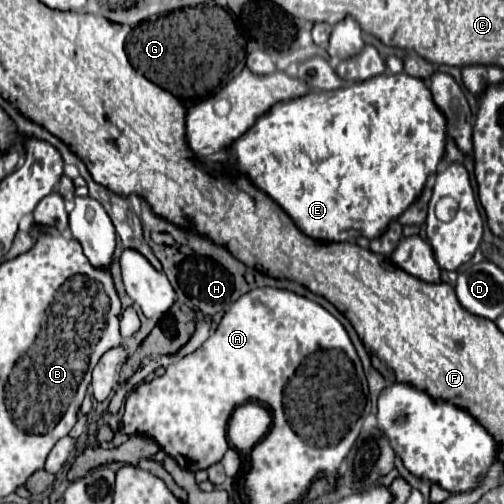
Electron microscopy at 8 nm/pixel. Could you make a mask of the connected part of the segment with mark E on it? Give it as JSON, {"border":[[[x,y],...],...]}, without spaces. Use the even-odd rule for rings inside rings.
{"border":[[[400,72],[400,74],[388,74],[388,76],[380,74],[366,82],[354,82],[354,84],[348,84],[346,88],[338,88],[332,92],[310,92],[290,102],[278,102],[276,106],[270,108],[270,112],[260,116],[258,122],[242,138],[234,142],[234,146],[230,148],[230,154],[232,154],[230,170],[244,172],[260,190],[264,190],[272,200],[276,200],[284,208],[284,212],[296,222],[296,226],[304,234],[318,240],[352,242],[358,236],[366,236],[368,240],[382,236],[388,230],[390,222],[396,220],[420,196],[426,184],[426,178],[436,172],[438,162],[444,158],[444,152],[446,152],[446,116],[434,104],[432,94],[424,80],[408,76],[406,72]]]}

